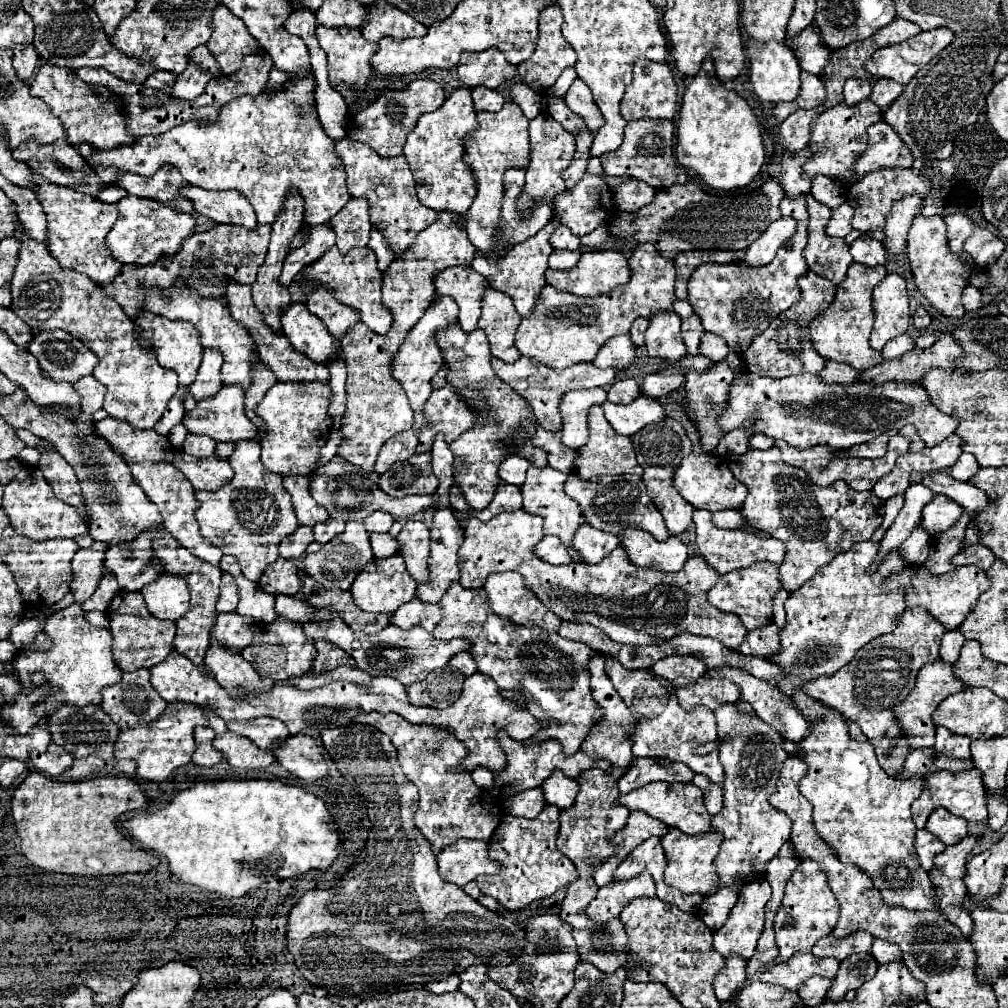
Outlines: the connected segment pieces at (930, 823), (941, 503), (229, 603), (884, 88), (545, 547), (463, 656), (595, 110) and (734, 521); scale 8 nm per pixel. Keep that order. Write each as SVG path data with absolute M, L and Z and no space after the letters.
M935 809L925 825L927 831L931 831L935 837L939 837L945 845L955 845L967 835L967 821L957 819L947 809Z
M935 495L923 509L923 529L929 535L939 535L961 517L961 511L963 507L955 501L947 499L945 495Z
M223 573L223 577L221 577L221 593L219 593L219 601L215 605L215 615L233 613L237 609L237 603L239 603L239 595L237 595L235 579L229 573Z
M877 81L873 85L873 93L871 99L875 105L881 107L881 111L885 113L887 107L891 107L891 103L899 97L899 93L903 91L903 85L897 85L895 81Z
M551 535L543 537L535 545L535 555L547 563L553 563L553 565L571 563L571 557L569 557L569 551L565 549L565 545L557 537L551 537Z
M461 651L461 653L453 655L453 657L451 657L451 661L449 661L449 665L451 665L451 667L455 667L455 669L459 669L465 677L469 677L469 675L473 675L473 673L477 671L475 661L473 661L473 657L471 657L467 651Z
M575 79L575 83L571 85L571 89L567 91L565 103L567 103L567 107L569 107L573 113L577 113L579 117L585 119L587 127L589 127L593 133L595 133L599 127L603 127L605 119L603 119L599 107L595 105L589 87L587 87L581 79Z
M729 509L729 511L717 511L713 513L713 523L717 527L723 527L723 529L741 529L743 527L743 517L739 515L737 509Z

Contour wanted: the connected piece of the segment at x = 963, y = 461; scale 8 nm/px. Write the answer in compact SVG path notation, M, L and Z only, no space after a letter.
M963 453L959 457L959 461L951 467L951 475L957 479L957 481L969 481L973 477L973 473L979 471L979 465L975 461L975 457L971 453Z

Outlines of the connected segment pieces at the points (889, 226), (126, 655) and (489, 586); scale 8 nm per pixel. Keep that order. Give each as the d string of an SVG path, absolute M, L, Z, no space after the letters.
M907 195L905 199L899 199L893 203L891 213L887 215L885 227L883 227L885 239L881 241L883 247L887 249L889 257L897 257L905 251L911 221L917 217L923 203L925 203L925 199L919 195Z
M121 591L107 613L111 621L111 635L113 635L113 659L119 663L123 671L137 671L141 667L151 669L153 665L161 663L173 649L175 637L175 623L173 621L159 621L149 611L139 591L127 593Z
M509 571L489 575L483 589L487 591L489 607L495 615L509 619L515 625L559 631L561 619L539 603L533 591L523 585L523 577L519 573Z

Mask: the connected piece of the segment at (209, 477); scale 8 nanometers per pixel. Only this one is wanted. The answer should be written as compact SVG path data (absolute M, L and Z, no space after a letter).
M189 457L189 465L175 465L179 471L191 481L191 485L201 491L217 491L219 487L227 485L233 479L233 469L227 461L219 457L207 457L207 459L195 459Z

